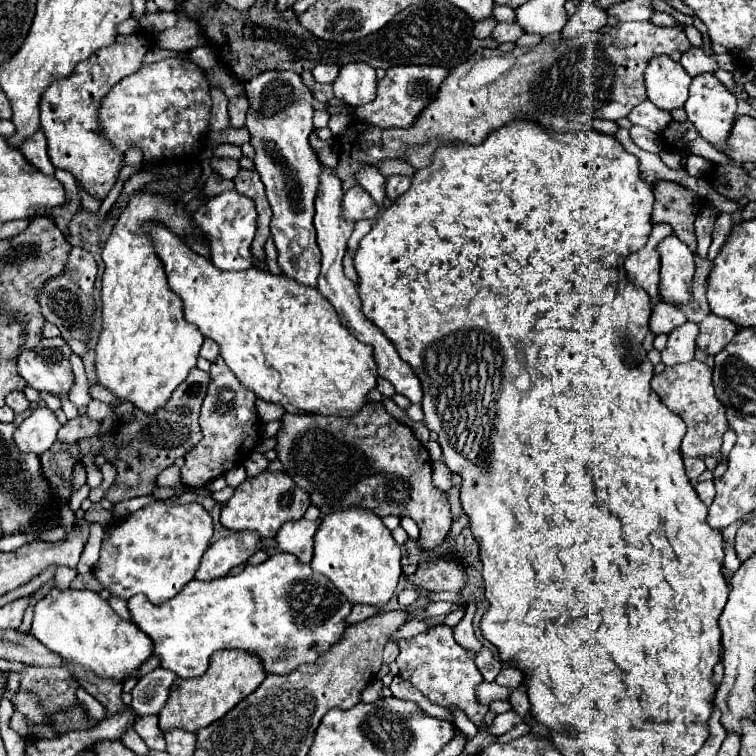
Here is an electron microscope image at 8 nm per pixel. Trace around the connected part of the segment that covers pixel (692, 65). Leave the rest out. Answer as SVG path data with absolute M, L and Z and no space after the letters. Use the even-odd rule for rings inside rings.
M690 46L690 50L686 50L686 52L682 54L680 64L684 66L684 70L686 70L690 76L698 76L698 74L702 74L702 72L714 72L716 68L726 68L726 70L730 70L730 72L734 72L734 70L738 68L736 62L734 62L728 54L724 54L724 56L718 56L718 54L710 56L710 54L706 54L706 52L704 52L702 48L698 48L698 46Z

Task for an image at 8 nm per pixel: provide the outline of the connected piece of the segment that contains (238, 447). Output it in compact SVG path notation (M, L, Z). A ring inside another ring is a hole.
M218 356L216 362L210 366L210 386L208 396L204 398L202 412L200 412L200 428L202 428L202 440L198 446L194 446L192 452L184 456L184 466L180 470L182 484L192 486L192 490L202 488L210 480L218 478L220 474L226 474L230 468L244 464L248 454L254 452L258 442L262 440L262 428L258 422L256 412L256 396L252 390L244 388L238 378L232 374L232 370L222 362Z

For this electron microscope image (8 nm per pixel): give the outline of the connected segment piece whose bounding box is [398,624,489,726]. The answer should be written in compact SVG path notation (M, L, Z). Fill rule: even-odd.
M440 624L428 632L422 632L414 638L404 638L398 642L398 676L414 684L430 702L438 706L458 706L466 712L466 716L476 724L482 726L482 719L489 711L489 706L478 702L476 686L484 682L478 666L474 664L474 652L462 648L454 640L454 628Z

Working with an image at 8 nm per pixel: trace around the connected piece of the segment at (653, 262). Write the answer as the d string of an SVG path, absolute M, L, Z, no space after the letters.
M654 224L648 242L636 254L630 254L624 262L628 278L636 286L642 286L654 300L658 300L658 282L660 282L660 256L656 254L656 246L664 238L668 238L668 234L674 234L672 226Z

